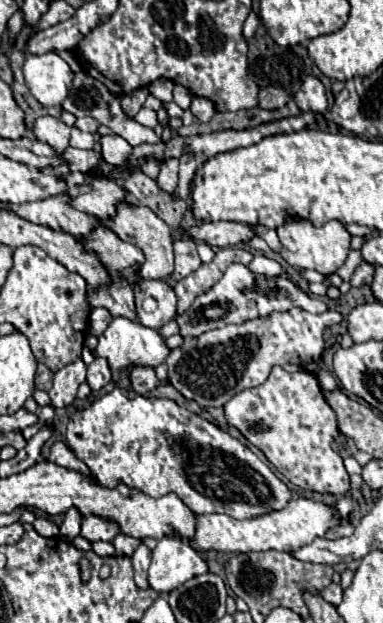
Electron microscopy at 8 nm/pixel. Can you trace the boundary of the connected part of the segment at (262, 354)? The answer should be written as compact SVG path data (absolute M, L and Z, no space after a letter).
M292 308L290 312L272 312L270 316L246 320L244 324L228 324L220 330L204 332L198 338L186 338L186 344L182 348L172 350L170 356L166 358L168 380L186 400L196 400L202 408L224 406L238 392L266 382L274 366L284 366L284 364L306 366L310 362L316 362L324 350L325 329L342 320L344 320L343 316L336 311L328 310L322 314L310 314L302 308Z

